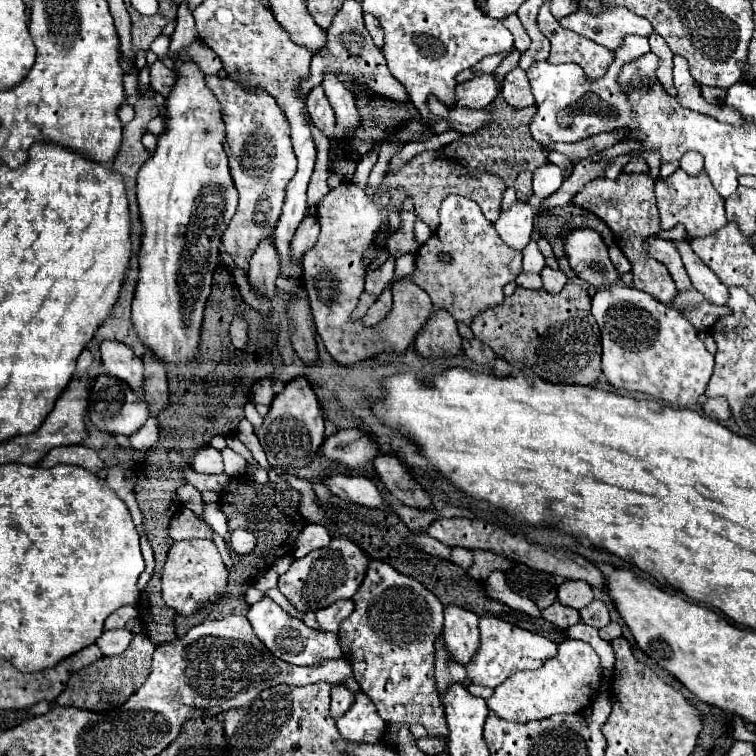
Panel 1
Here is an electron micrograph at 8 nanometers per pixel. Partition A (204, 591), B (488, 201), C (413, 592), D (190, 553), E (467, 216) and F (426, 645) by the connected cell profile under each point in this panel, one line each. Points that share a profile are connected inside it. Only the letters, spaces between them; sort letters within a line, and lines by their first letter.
A D
B
C F
E

